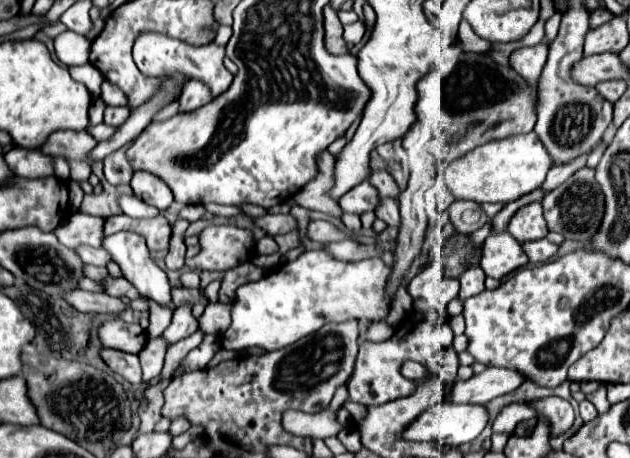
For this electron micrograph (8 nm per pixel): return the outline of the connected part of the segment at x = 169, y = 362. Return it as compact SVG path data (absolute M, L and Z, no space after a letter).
M194 332L192 336L170 346L166 352L166 358L164 358L164 368L160 372L160 380L170 380L170 372L174 372L174 368L180 364L180 360L184 360L184 356L202 342L202 338L204 338L202 332Z

